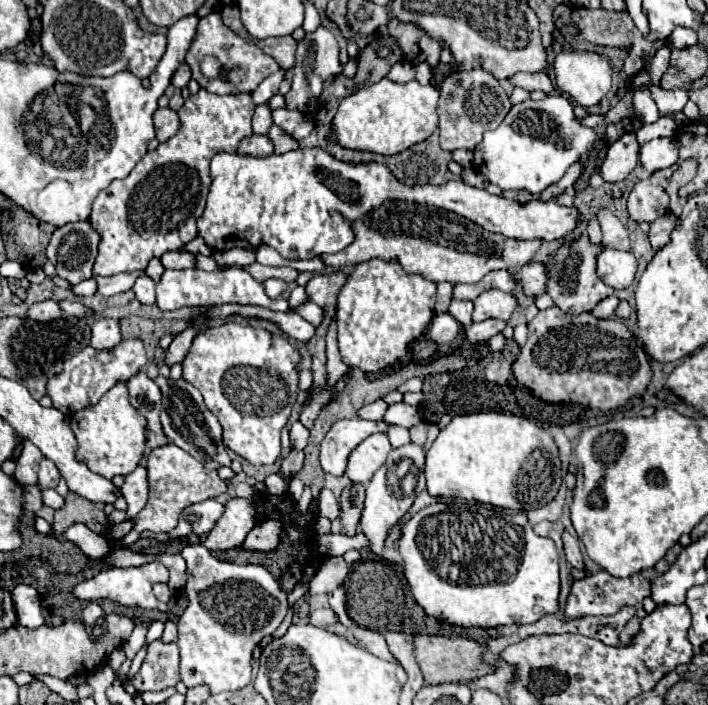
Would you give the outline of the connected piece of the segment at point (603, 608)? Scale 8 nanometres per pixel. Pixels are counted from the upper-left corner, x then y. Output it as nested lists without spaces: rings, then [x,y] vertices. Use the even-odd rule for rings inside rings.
[[[676,543],[654,569],[634,573],[632,577],[626,577],[626,579],[618,579],[618,577],[612,577],[606,571],[598,571],[596,575],[588,575],[580,581],[574,581],[572,593],[570,593],[566,609],[564,609],[564,617],[572,619],[572,617],[582,617],[582,615],[610,615],[610,613],[616,613],[624,605],[642,603],[644,597],[650,597],[650,587],[652,587],[654,579],[660,577],[662,573],[666,573],[666,569],[670,569],[670,565],[678,559],[680,551],[682,551],[682,545]]]

